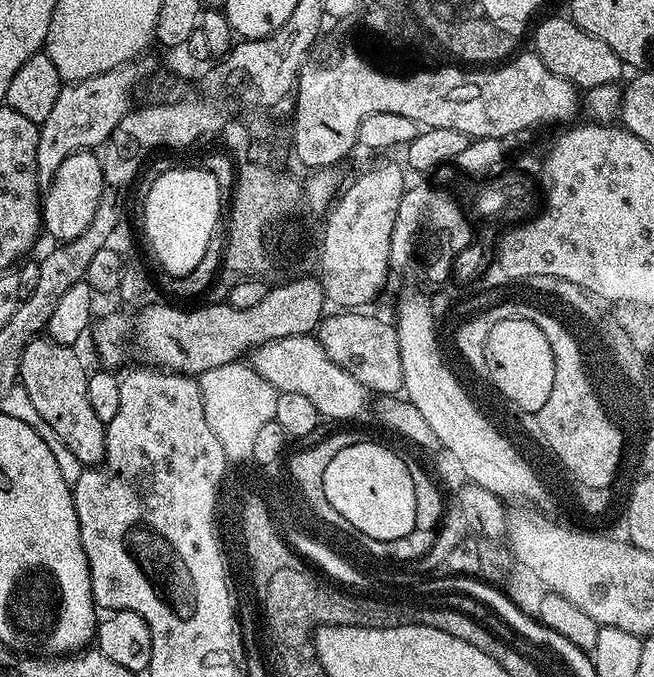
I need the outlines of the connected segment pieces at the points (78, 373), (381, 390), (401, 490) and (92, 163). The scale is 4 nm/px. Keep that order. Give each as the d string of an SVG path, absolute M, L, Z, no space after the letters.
M37 338L26 346L20 363L19 383L30 394L35 409L44 421L62 438L64 445L85 466L104 461L106 426L90 406L88 378L90 368L84 365L75 347L59 344L47 338Z
M344 310L327 315L316 331L326 354L356 381L376 394L395 395L403 389L402 358L393 323L388 323L360 310Z
M366 442L362 446L346 444L339 451L338 454L332 454L332 465L326 469L328 497L332 504L336 504L336 508L340 508L340 512L344 512L344 516L348 516L348 520L352 520L352 524L365 528L366 537L376 540L402 538L417 527L412 473L398 453L372 442Z
M95 151L75 152L58 166L58 174L54 176L50 186L42 196L42 228L45 233L53 236L53 241L63 242L78 238L94 222L94 214L100 205L102 190L104 189L104 166L101 157Z

